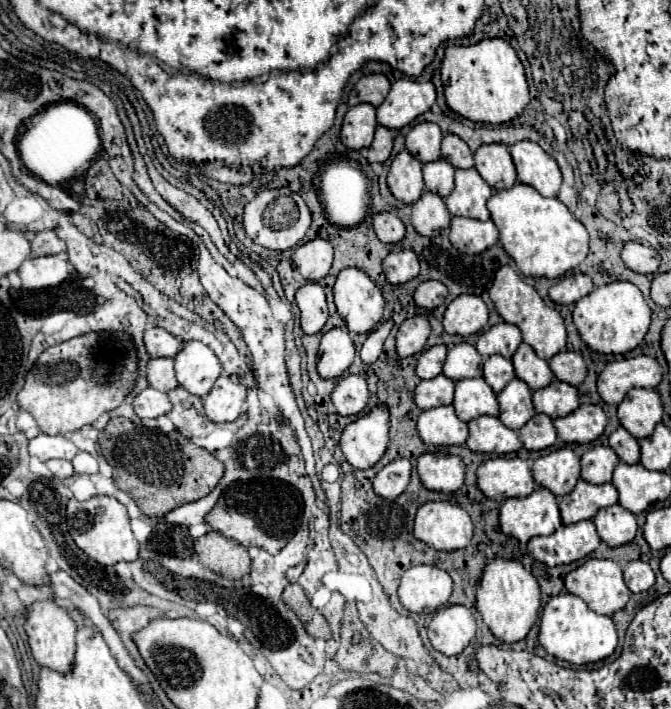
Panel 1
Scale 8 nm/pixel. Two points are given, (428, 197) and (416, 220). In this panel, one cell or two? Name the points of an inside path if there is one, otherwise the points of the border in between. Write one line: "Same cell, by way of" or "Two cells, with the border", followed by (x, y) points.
Same cell, by way of (424, 209)

